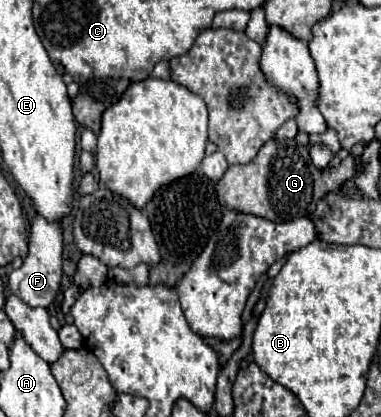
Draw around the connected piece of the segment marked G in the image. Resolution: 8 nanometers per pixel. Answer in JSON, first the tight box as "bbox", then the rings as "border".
{"bbox":[217,140,357,222],"border":[[[269,140],[249,164],[229,166],[229,170],[217,182],[217,198],[221,206],[229,210],[261,216],[271,222],[289,222],[309,216],[325,194],[339,188],[355,172],[357,166],[353,156],[347,156],[337,168],[321,172],[311,164],[307,146],[297,146],[295,140]]]}

